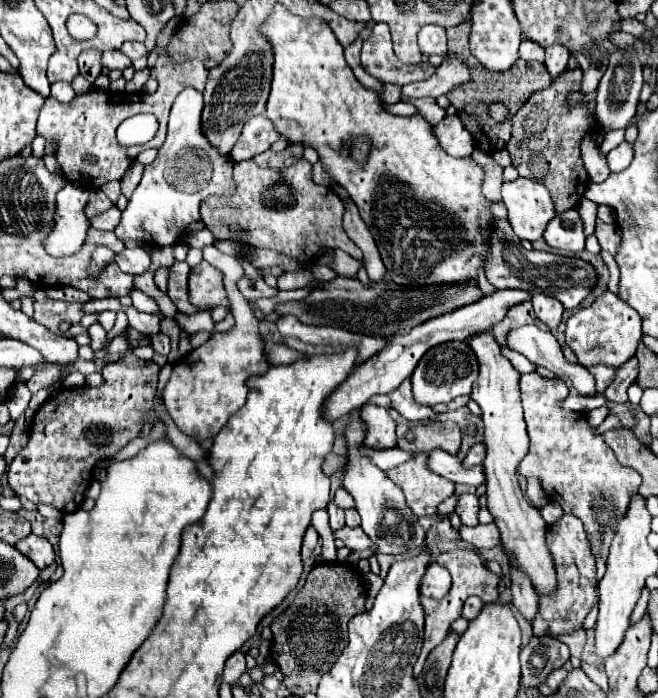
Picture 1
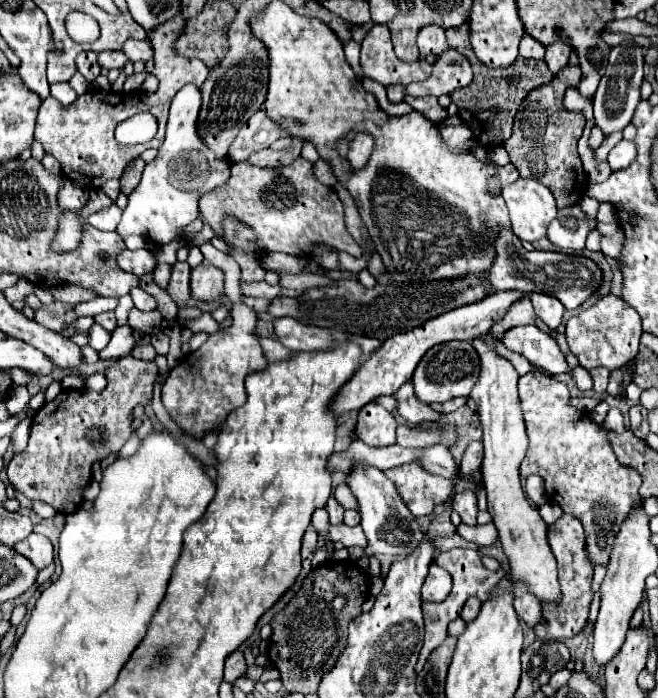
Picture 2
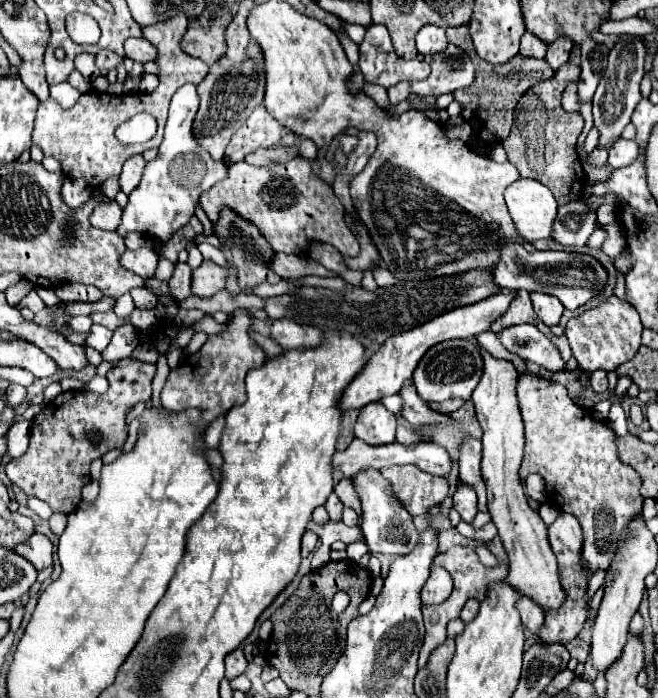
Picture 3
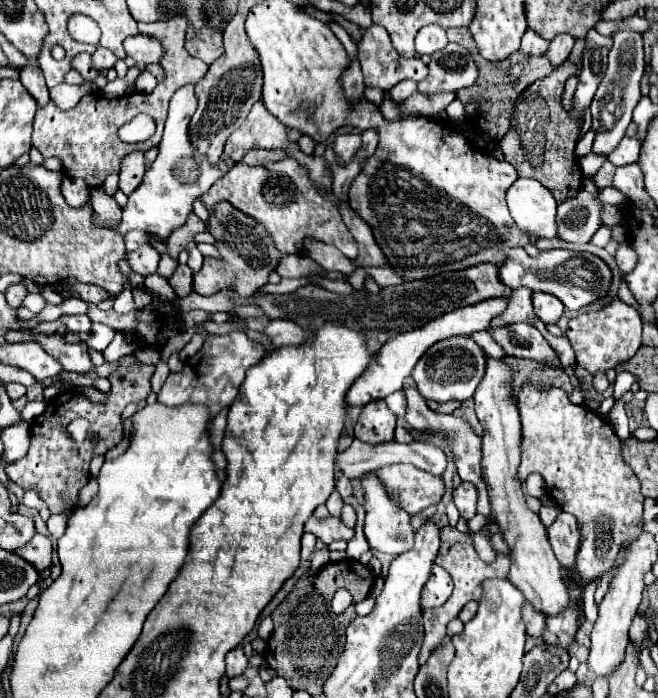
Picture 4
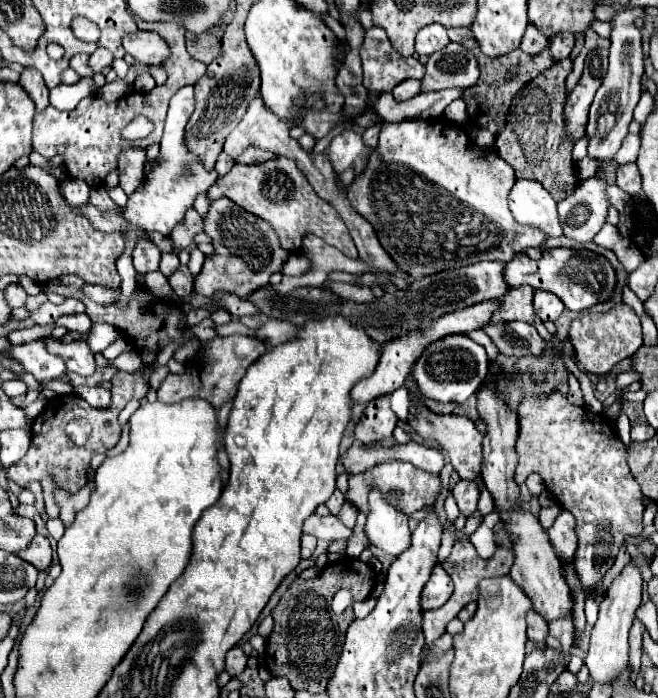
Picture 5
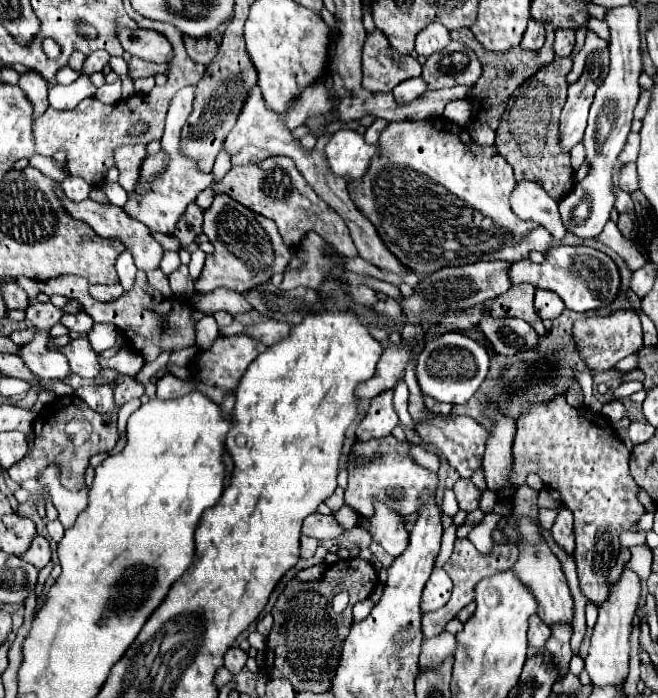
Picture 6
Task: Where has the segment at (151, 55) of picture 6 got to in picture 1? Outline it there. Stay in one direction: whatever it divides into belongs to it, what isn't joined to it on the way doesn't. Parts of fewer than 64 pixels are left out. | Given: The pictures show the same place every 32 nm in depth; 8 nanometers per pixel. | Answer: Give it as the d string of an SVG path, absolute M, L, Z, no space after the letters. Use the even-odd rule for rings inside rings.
M124 42L120 48L130 60L138 60L142 56L148 56L148 50L144 44L136 44L136 42Z

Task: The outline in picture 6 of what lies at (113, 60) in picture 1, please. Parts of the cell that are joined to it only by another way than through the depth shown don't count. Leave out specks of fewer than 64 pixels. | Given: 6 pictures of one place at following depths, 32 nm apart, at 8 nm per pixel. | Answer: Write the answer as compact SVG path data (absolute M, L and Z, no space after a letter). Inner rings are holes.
M96 50L96 52L92 52L92 54L86 58L86 62L84 62L84 74L90 76L90 74L94 74L94 72L102 72L102 68L104 68L108 62L110 62L110 54L108 54L106 50Z

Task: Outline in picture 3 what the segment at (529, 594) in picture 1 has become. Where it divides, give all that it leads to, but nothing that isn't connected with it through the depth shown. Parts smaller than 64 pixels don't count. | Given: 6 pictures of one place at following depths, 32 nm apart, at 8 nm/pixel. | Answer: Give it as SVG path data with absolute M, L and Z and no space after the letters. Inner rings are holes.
M520 594L520 600L518 600L518 612L520 612L520 618L524 622L524 626L530 630L530 632L538 632L538 628L544 624L544 610L534 602L534 600L528 600L528 596Z

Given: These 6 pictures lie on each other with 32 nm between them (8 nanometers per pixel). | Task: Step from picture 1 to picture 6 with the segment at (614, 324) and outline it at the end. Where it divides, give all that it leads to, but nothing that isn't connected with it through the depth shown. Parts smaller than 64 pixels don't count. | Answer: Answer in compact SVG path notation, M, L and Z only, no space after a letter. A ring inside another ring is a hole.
M630 308L614 310L608 316L580 318L572 326L572 336L574 336L574 342L580 350L580 358L586 362L586 366L590 370L596 370L596 372L604 372L604 370L614 368L622 358L626 358L630 354L636 354L642 348L640 318Z

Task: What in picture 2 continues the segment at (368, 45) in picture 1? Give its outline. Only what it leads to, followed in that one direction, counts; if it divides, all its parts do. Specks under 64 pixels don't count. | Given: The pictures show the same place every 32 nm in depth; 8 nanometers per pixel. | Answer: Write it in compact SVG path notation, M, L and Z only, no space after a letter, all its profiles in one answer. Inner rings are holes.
M374 24L366 38L362 40L362 56L360 56L360 64L366 76L378 80L380 84L388 86L388 84L410 84L410 82L418 82L418 80L426 80L432 74L432 66L426 60L420 62L402 62L396 58L394 50L392 50L392 42L390 42L390 30L386 24Z

